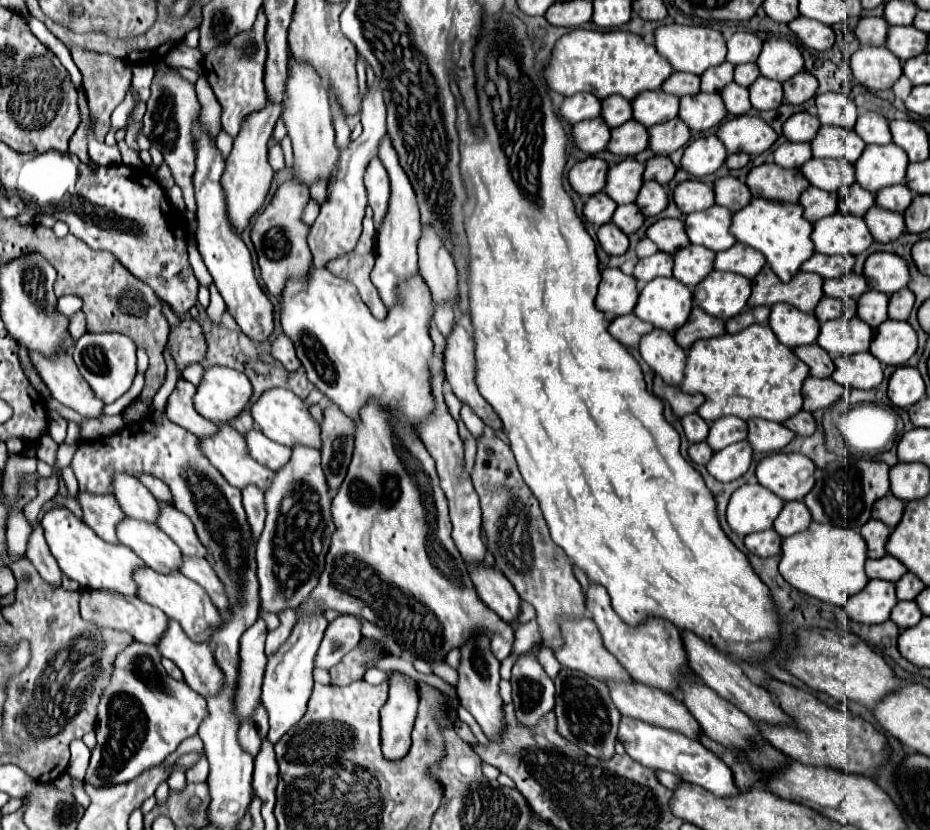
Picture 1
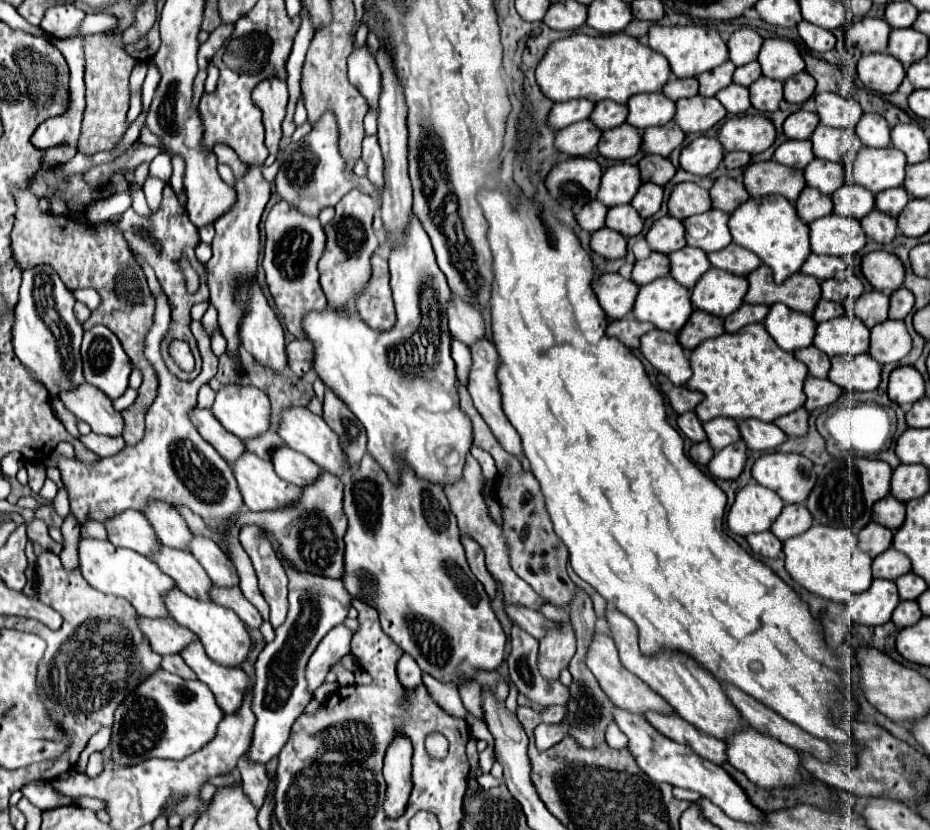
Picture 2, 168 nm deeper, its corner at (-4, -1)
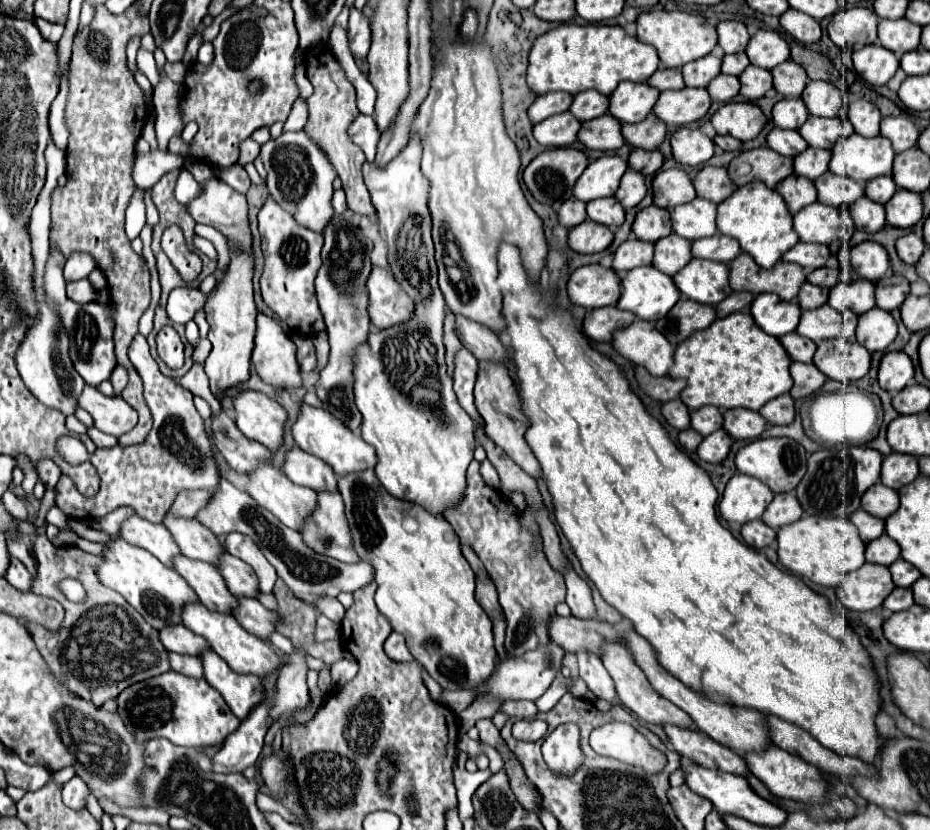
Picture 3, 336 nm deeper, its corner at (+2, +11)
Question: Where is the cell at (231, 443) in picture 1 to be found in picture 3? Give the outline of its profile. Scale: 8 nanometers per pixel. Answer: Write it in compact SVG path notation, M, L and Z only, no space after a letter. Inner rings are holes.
M259 463L255 467L255 471L251 471L249 475L249 483L247 483L247 493L265 509L269 509L281 523L285 523L291 529L299 529L299 525L309 517L309 513L315 509L317 503L317 493L309 487L303 485L295 485L293 481L289 481L285 477L285 473L277 467L273 467L271 463Z

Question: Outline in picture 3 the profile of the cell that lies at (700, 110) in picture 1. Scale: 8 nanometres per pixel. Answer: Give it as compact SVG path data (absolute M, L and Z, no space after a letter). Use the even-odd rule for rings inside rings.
M679 89L663 91L659 101L653 107L653 113L663 119L667 125L683 127L693 121L699 121L711 107L711 97L707 89Z

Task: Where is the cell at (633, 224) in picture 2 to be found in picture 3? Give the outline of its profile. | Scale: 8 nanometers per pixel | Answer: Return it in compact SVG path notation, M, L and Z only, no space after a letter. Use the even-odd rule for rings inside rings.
M615 197L595 199L587 203L587 217L591 221L607 225L609 229L617 229L625 221L625 209L619 205L619 201L615 201Z

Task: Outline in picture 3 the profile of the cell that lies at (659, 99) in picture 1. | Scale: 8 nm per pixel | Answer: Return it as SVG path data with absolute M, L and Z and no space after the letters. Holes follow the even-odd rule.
M623 81L609 97L609 113L621 123L639 123L647 117L659 97L659 91L647 83Z

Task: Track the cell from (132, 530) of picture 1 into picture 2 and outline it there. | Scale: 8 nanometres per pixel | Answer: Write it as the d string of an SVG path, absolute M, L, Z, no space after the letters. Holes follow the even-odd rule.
M163 545L153 561L177 583L183 593L199 601L211 601L209 591L213 587L213 581L191 553L181 553L179 549L169 549Z

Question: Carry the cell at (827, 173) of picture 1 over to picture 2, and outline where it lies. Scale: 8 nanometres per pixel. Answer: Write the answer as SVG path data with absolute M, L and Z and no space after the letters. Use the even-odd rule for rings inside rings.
M813 159L805 167L805 181L809 187L819 189L825 195L831 195L845 183L843 163L831 163L825 159Z

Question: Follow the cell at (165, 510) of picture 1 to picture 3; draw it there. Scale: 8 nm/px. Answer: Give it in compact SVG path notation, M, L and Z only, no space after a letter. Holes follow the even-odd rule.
M223 551L219 555L219 561L215 565L219 569L219 573L225 577L225 583L227 583L227 589L233 593L233 595L247 595L247 597L255 597L259 593L257 589L257 579L255 579L255 573L253 569L239 561L237 557L233 557L231 553Z

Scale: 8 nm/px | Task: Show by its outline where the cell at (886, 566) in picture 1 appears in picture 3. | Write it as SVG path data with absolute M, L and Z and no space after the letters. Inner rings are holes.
M881 535L879 539L867 543L865 549L865 559L869 563L879 563L879 565L891 565L893 561L897 561L899 555L899 545L895 541L891 541L891 537Z

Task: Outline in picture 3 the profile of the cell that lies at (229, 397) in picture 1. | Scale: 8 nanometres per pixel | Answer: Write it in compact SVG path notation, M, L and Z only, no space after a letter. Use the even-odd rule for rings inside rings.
M241 391L233 397L237 427L245 437L263 443L267 449L277 449L283 443L285 409L271 397L259 391Z

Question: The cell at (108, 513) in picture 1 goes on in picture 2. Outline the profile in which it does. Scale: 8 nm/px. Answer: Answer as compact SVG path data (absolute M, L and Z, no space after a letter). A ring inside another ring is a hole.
M125 511L109 521L105 521L109 541L117 547L133 549L145 557L153 557L161 541L155 537L153 527L149 525L147 517L137 511Z

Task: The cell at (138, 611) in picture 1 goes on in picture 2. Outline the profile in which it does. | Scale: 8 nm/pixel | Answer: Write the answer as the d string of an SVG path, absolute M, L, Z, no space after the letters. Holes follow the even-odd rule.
M139 617L139 625L141 625L141 631L145 633L145 637L149 639L153 651L159 655L177 655L183 649L187 649L187 645L197 641L195 633L181 627L171 617L167 617L165 621Z

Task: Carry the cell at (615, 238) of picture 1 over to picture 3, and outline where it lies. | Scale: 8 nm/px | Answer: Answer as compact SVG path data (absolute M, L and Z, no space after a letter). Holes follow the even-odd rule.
M583 221L569 233L569 247L577 253L605 251L611 245L611 241L613 233L603 225L595 225L595 221Z

